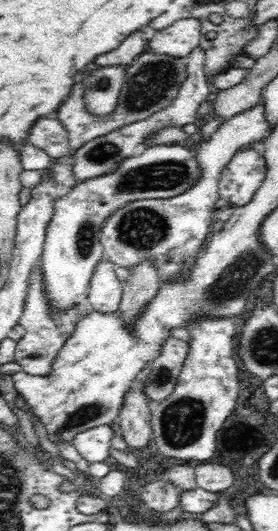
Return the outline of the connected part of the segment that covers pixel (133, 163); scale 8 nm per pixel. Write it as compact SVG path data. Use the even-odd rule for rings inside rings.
M179 144L145 146L143 153L121 159L108 173L77 181L54 201L54 213L45 231L40 259L44 288L52 308L63 310L88 296L89 281L104 259L100 229L126 204L150 199L176 197L196 185L200 175L195 152Z

